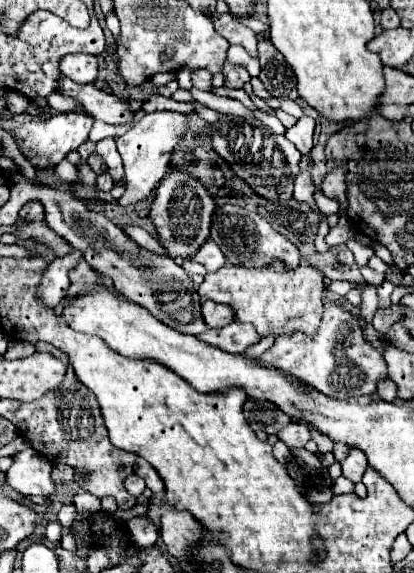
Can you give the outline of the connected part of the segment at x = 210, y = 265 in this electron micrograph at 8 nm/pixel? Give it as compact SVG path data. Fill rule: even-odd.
M208 239L208 243L204 243L204 247L200 247L200 251L196 253L196 261L202 263L210 273L218 271L226 263L222 251L216 247L216 243L212 239Z

